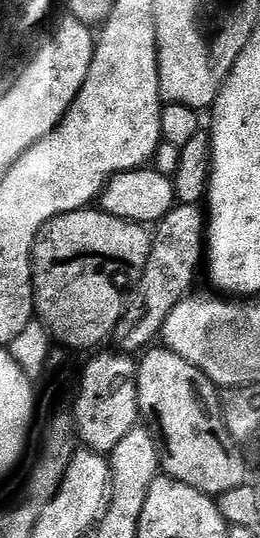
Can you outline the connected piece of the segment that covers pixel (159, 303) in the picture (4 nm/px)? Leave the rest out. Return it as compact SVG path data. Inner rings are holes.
M177 204L173 210L166 212L161 222L155 223L150 260L136 286L139 295L129 301L122 320L118 320L112 333L111 341L116 342L117 351L135 355L149 349L155 343L152 341L163 335L166 316L174 312L183 298L193 293L196 273L199 270L201 273L206 262L207 233L208 216L201 204Z

